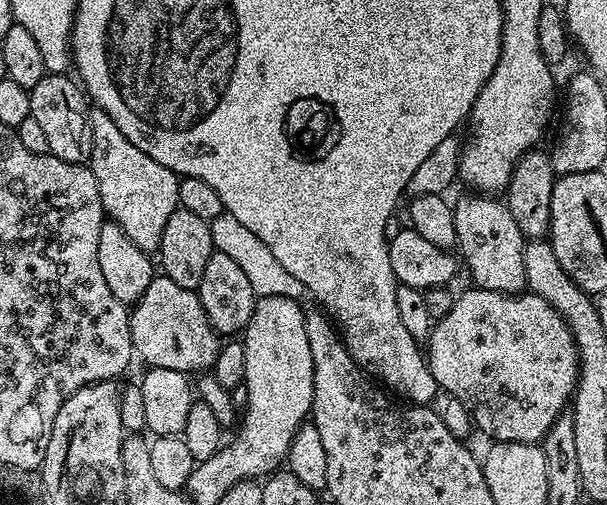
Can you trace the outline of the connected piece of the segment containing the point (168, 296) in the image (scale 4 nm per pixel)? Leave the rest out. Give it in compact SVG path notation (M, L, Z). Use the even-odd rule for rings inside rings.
M163 273L153 274L146 293L131 308L132 350L148 367L204 373L214 365L222 346L221 336L210 325L196 291L186 289Z

